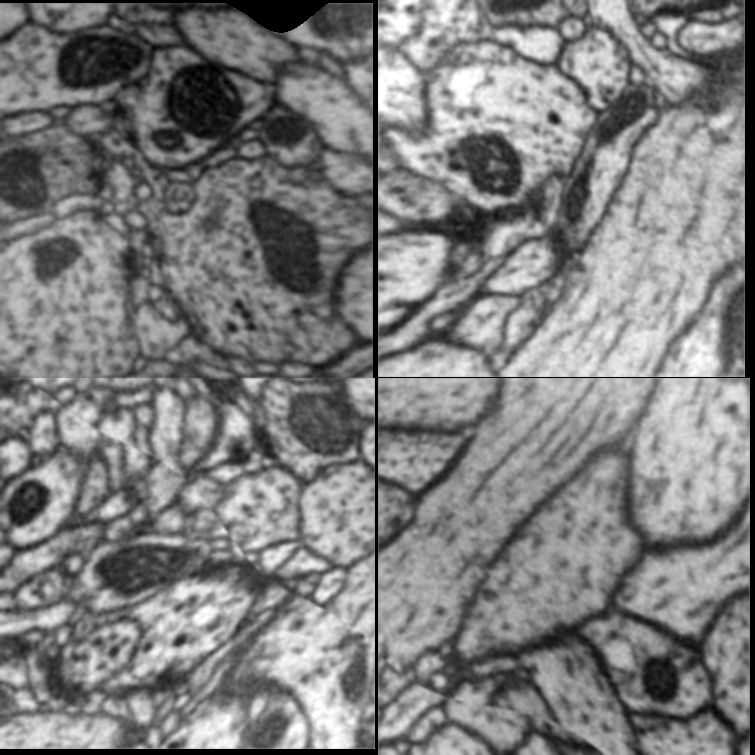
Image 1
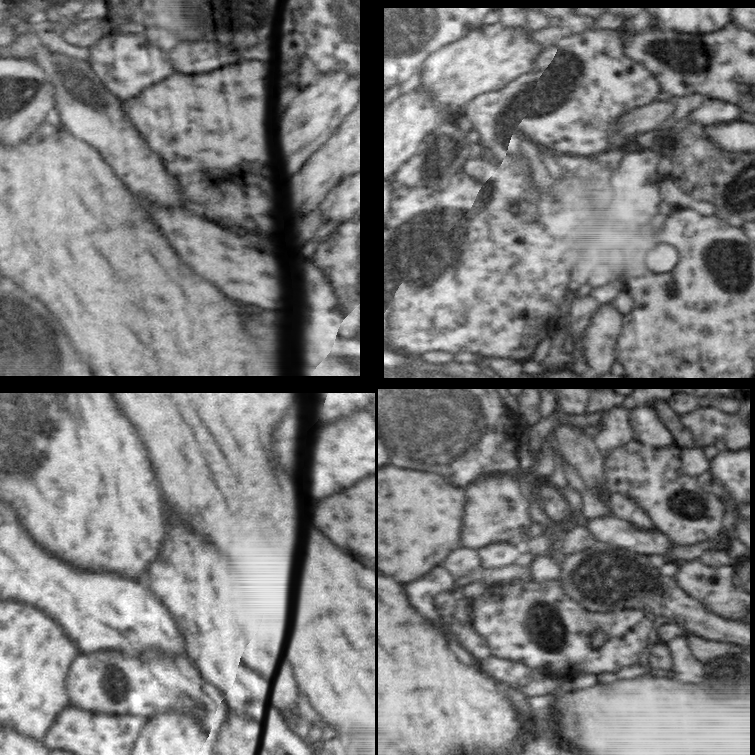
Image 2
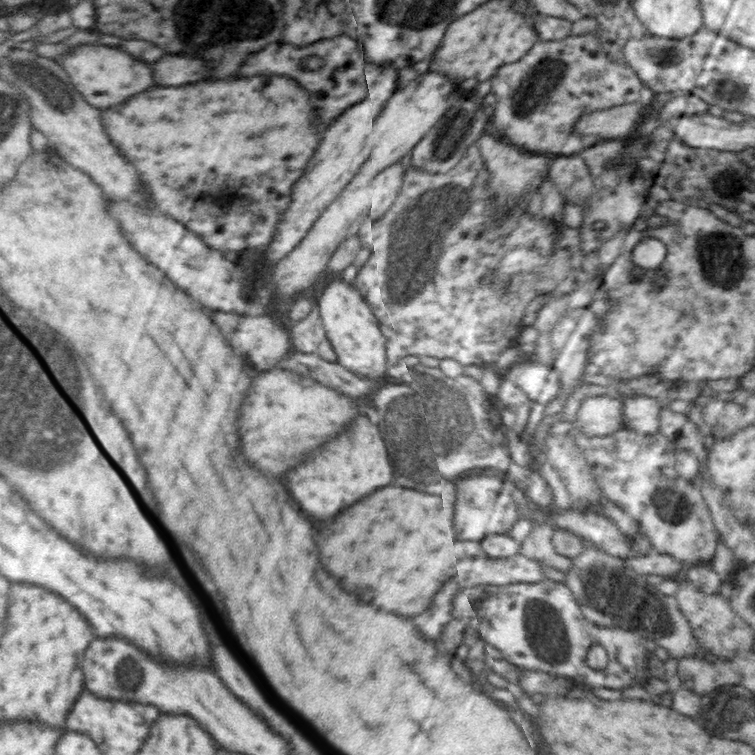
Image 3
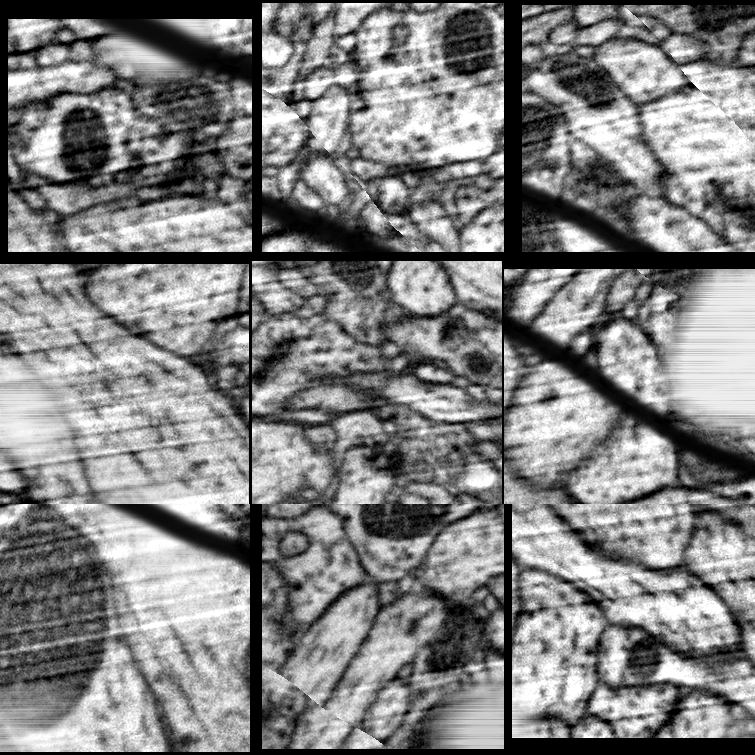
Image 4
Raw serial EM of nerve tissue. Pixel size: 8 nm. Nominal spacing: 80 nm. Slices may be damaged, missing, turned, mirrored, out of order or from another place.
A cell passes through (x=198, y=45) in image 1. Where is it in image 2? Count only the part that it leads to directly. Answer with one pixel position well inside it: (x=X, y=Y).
(x=485, y=61)

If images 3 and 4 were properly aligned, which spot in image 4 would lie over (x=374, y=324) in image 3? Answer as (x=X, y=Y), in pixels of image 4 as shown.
(x=659, y=354)

